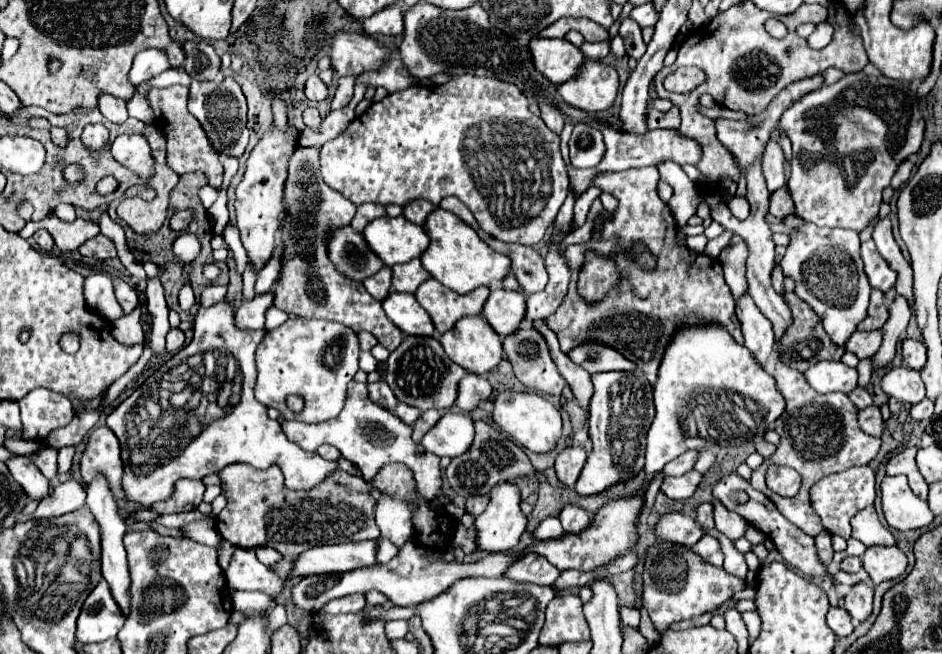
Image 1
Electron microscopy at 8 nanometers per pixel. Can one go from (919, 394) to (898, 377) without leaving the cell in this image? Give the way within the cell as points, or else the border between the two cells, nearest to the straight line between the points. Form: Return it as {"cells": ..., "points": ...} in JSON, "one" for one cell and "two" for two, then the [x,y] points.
{"cells":"one","points":[[903,393]]}

